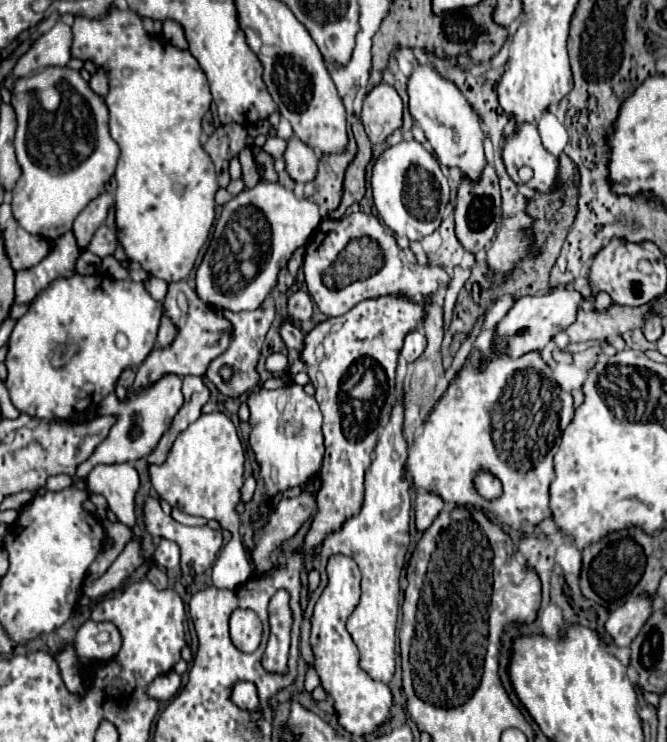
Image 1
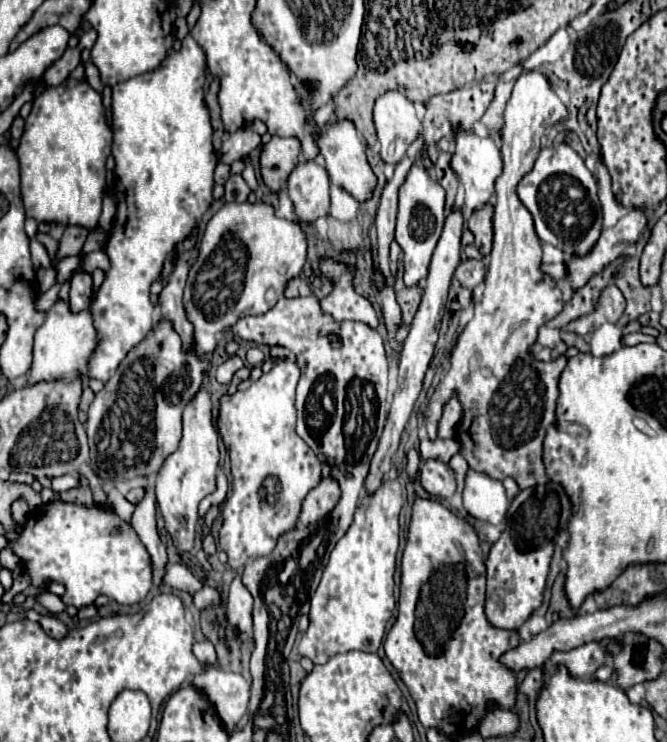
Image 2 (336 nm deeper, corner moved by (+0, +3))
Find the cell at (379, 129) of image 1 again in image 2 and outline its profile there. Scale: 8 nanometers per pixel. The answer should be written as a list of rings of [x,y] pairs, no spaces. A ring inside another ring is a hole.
[[[388,91],[374,105],[374,123],[384,163],[400,163],[408,145],[420,135],[422,125],[414,105],[398,91]]]

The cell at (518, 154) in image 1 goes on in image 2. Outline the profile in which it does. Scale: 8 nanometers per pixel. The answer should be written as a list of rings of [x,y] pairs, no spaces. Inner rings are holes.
[[[566,143],[544,147],[534,169],[522,177],[518,197],[534,217],[536,235],[566,255],[586,255],[596,245],[602,231],[602,207],[596,193],[596,179],[584,165],[584,159]]]

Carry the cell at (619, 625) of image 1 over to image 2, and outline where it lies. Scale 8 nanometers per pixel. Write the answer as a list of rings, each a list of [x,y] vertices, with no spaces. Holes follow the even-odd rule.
[[[586,643],[582,647],[576,647],[572,651],[556,651],[550,655],[550,663],[544,665],[546,671],[554,671],[556,667],[564,665],[568,669],[568,673],[572,677],[578,679],[590,679],[590,675],[594,675],[594,671],[604,665],[604,661],[608,659],[604,647],[600,643]]]

